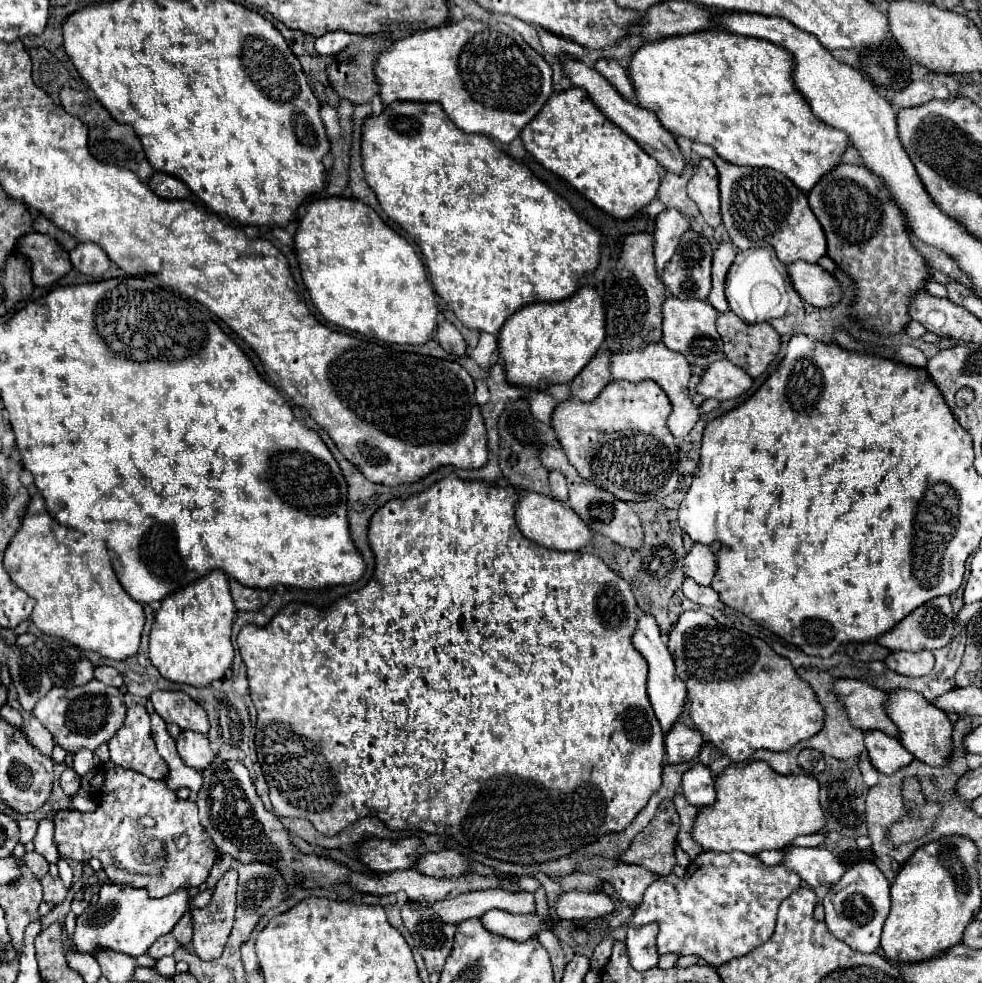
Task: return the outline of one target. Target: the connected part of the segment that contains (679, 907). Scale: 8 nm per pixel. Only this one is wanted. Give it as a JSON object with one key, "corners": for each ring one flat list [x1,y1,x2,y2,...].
{"corners":[[703,852,687,866,687,874,677,878,675,874,659,876,643,896,643,902,635,910,633,918,629,920,631,926,643,926,649,922,659,924,657,934,657,950,659,954,677,952,677,954,695,954,703,958,711,966,721,966,733,958,741,958,749,954,753,948,763,944,775,928,777,906,785,900,791,892,801,886,801,878,783,868,783,866,767,866,759,862,755,856,745,852]]}

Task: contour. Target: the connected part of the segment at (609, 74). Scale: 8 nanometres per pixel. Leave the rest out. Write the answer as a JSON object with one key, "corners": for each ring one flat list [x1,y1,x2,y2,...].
{"corners":[[599,58,595,62,595,70,601,76,605,76,609,80,609,84,613,84,621,92,623,98,627,98,627,100,633,98,633,86,631,86,631,82,627,78,627,70,617,60,613,60,613,58]]}

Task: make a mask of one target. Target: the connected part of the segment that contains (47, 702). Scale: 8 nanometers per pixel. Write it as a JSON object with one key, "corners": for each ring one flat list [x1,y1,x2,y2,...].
{"corners":[[91,680,79,688,57,688,53,686,41,702,33,708,33,716,53,734,55,742,69,752,79,748,95,750,99,744,109,742,125,720,125,702,119,688,105,686,99,680]]}

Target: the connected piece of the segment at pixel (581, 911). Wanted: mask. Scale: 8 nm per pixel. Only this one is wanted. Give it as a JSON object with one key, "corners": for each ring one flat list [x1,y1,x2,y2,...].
{"corners":[[563,892,553,904,553,916,561,920,593,920,603,918,613,910,613,902,605,892,585,894,585,892]]}

